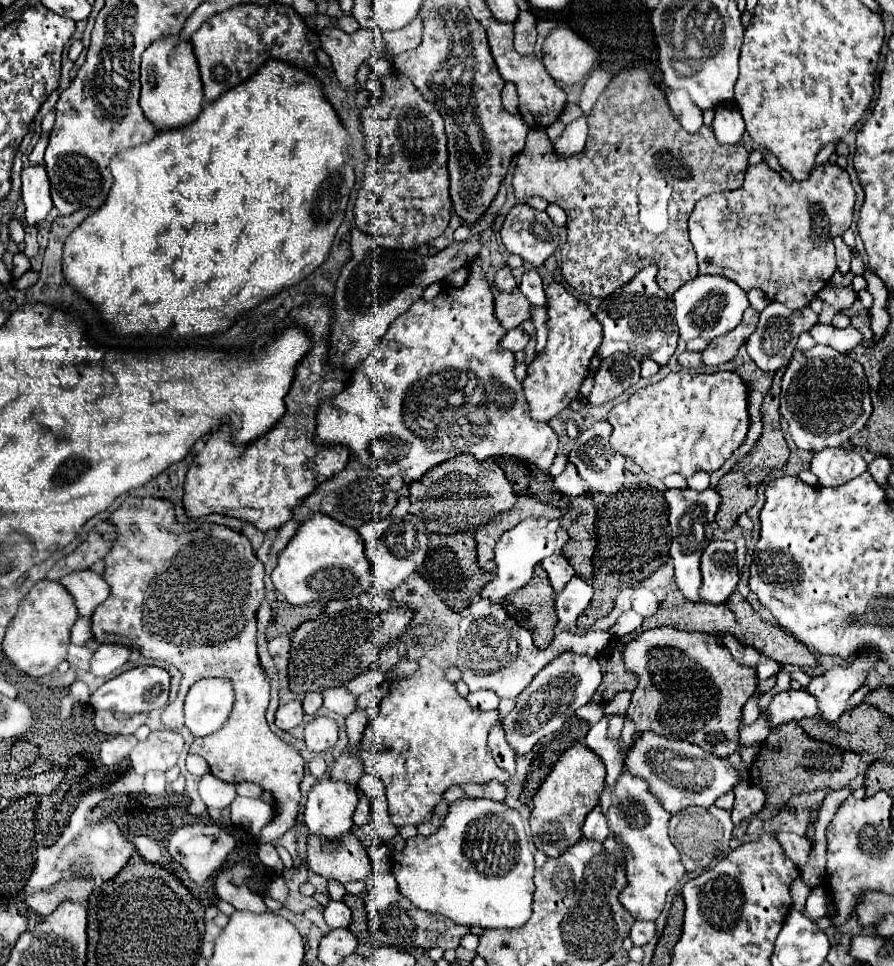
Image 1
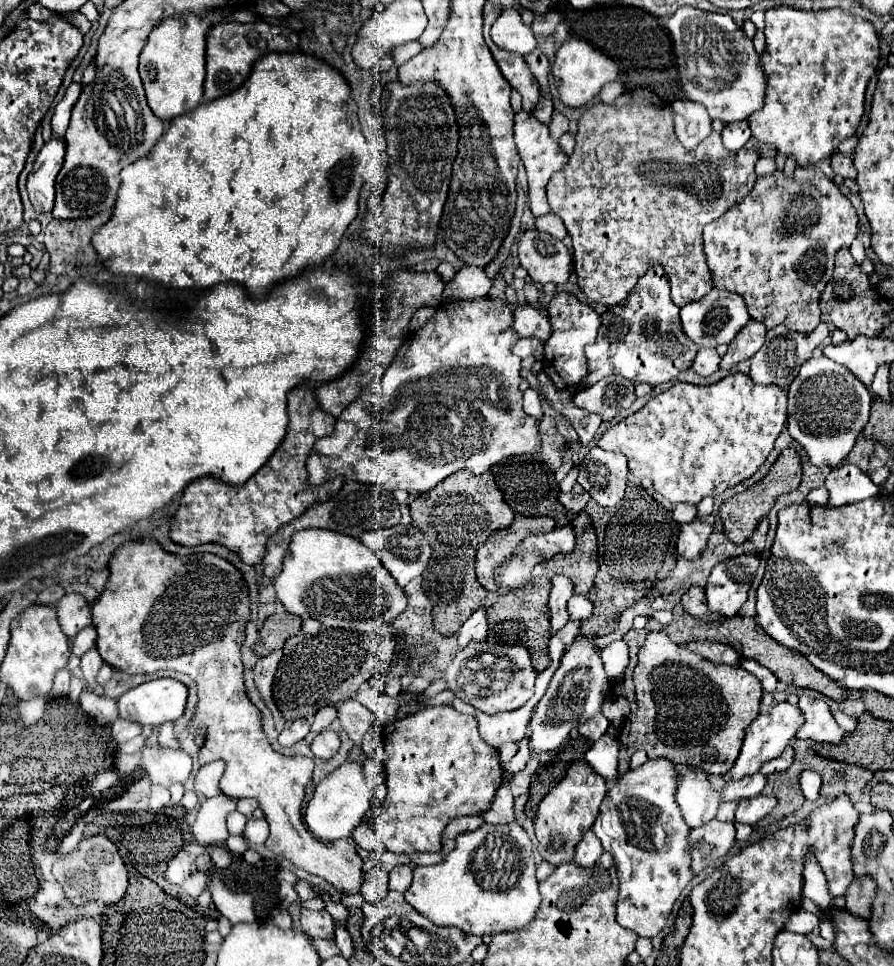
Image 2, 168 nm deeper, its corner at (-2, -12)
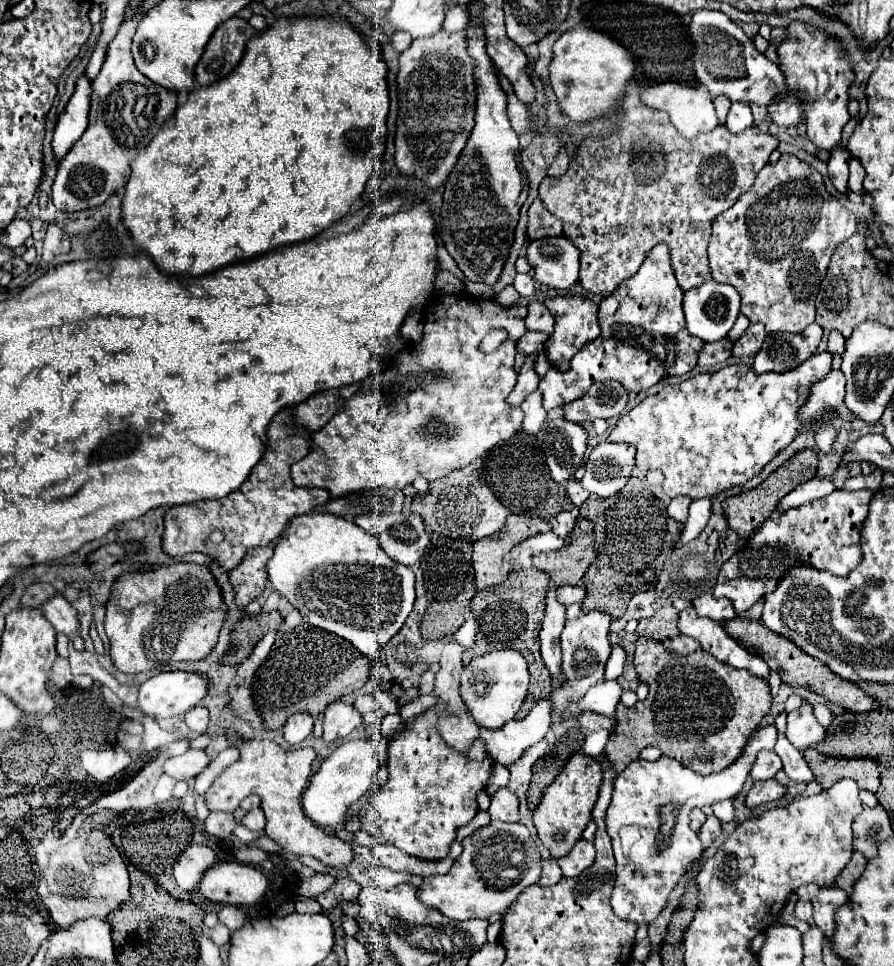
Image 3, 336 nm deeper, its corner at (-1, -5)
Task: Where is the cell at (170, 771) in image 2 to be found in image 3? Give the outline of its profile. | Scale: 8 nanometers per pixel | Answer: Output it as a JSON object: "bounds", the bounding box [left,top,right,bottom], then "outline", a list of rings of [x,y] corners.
{"bounds":[164,750,210,780],"outline":[[[188,750],[180,756],[168,758],[164,762],[164,774],[172,776],[174,780],[188,780],[200,774],[208,762],[210,760],[204,750]]]}

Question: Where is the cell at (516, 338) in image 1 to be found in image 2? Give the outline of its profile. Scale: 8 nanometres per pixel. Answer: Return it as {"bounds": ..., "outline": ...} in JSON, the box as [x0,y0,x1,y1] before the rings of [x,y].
{"bounds":[513,339,541,357],"outline":[[[519,339],[513,347],[513,353],[519,355],[519,357],[529,357],[529,355],[535,353],[537,347],[541,347],[539,339]]]}

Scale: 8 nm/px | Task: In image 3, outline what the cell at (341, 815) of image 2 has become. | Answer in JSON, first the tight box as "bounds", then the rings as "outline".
{"bounds":[304,740,378,832],"outline":[[[350,740],[340,744],[320,766],[316,774],[312,774],[310,784],[304,792],[304,812],[306,816],[320,828],[328,832],[342,832],[346,828],[346,816],[350,806],[356,804],[364,792],[374,784],[378,770],[378,760],[374,754],[374,746],[368,740]]]}

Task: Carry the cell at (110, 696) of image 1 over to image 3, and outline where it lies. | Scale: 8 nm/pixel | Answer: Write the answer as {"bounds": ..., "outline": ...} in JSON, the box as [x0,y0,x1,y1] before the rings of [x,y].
{"bounds":[138,672,208,718],"outline":[[[162,672],[138,688],[138,708],[146,716],[172,718],[192,710],[206,694],[208,680],[192,672]]]}

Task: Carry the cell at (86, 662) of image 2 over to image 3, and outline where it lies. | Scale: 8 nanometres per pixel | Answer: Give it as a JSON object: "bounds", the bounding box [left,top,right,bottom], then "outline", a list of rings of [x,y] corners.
{"bounds":[42,594,84,650],"outline":[[[56,594],[50,602],[46,602],[42,606],[44,616],[48,618],[48,622],[60,632],[64,634],[72,646],[76,650],[84,650],[84,638],[80,636],[80,622],[78,622],[78,610],[62,596]]]}

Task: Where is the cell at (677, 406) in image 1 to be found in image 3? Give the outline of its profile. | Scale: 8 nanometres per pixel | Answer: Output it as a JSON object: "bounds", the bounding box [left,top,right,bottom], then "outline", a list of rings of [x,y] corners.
{"bounds":[608,352,832,500],"outline":[[[818,352],[802,366],[798,366],[798,370],[784,374],[756,374],[746,364],[732,364],[718,372],[698,374],[680,384],[664,386],[658,394],[644,398],[618,420],[608,440],[632,444],[636,448],[636,466],[640,470],[662,470],[662,490],[670,498],[676,498],[680,494],[692,500],[716,496],[722,490],[742,486],[746,480],[756,476],[764,468],[764,464],[770,462],[782,448],[786,448],[792,438],[804,428],[798,422],[798,406],[806,398],[812,382],[830,372],[830,362],[832,356],[828,352]]]}

